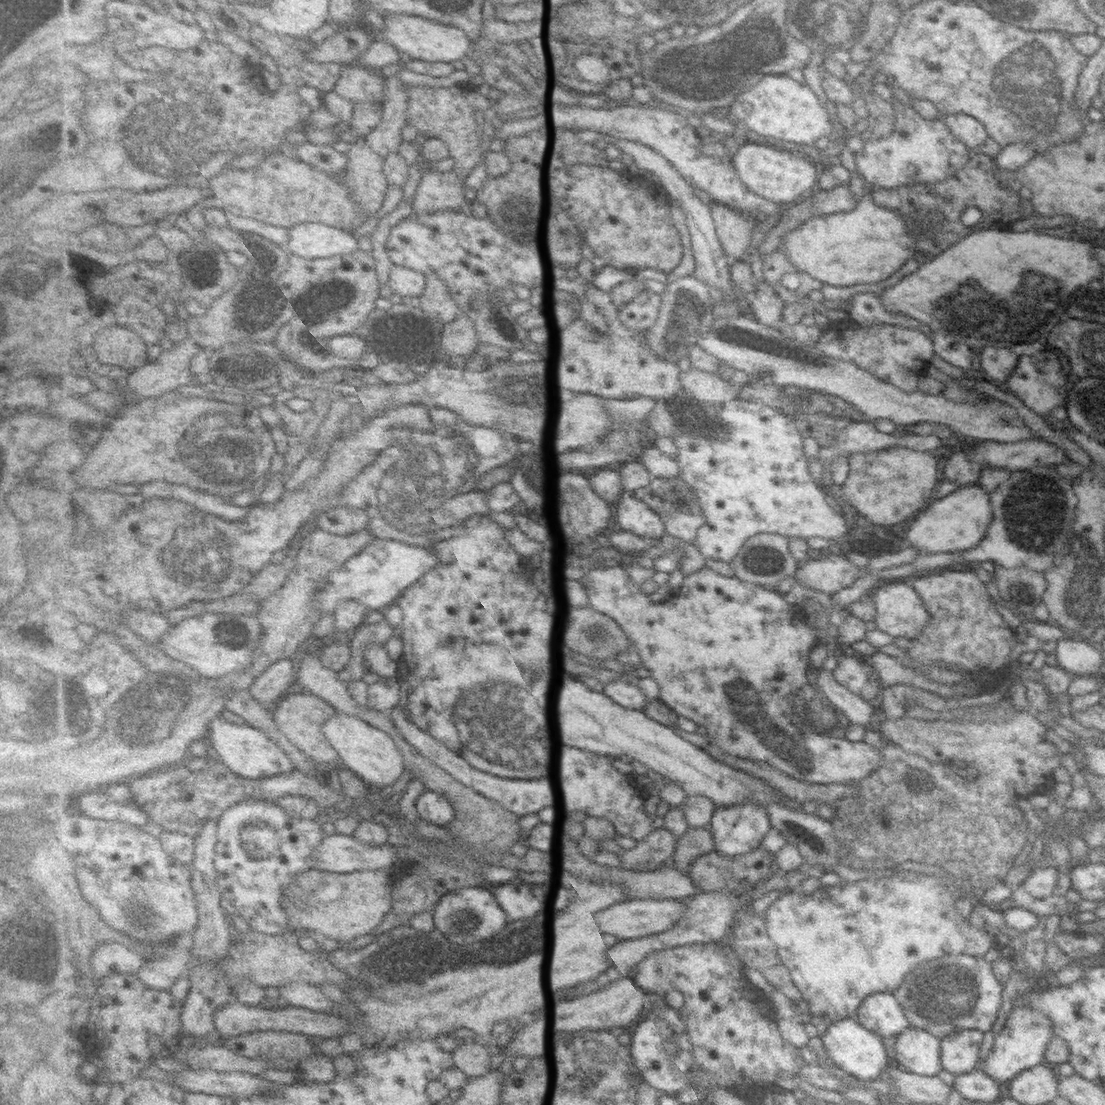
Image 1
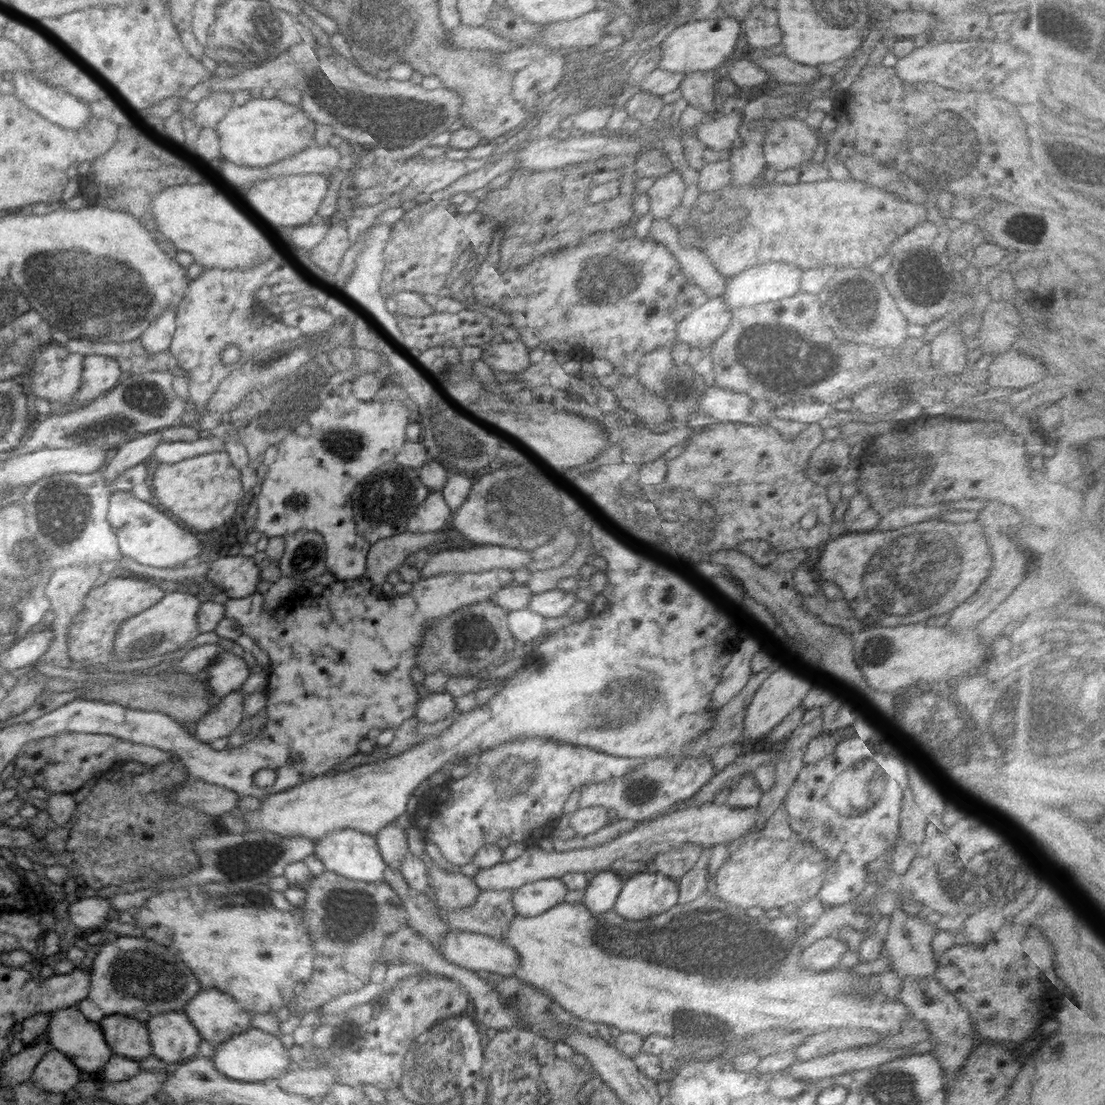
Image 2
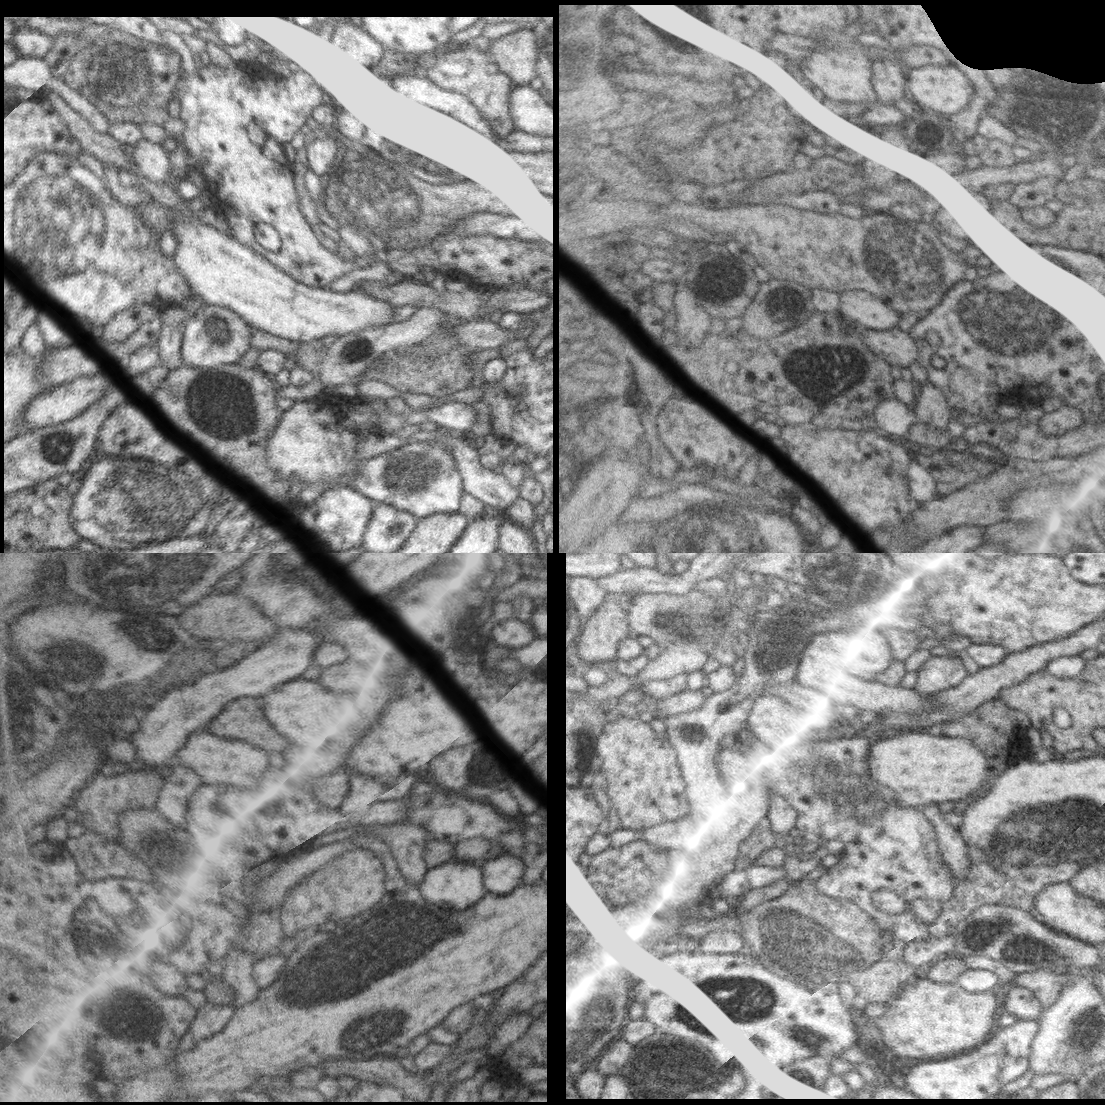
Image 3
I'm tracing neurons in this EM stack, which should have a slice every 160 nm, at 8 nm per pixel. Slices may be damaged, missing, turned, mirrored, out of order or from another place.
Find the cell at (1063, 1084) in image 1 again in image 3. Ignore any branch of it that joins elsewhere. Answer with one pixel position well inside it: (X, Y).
(519, 543)

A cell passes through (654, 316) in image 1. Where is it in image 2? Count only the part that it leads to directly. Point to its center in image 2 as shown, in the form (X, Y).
(466, 328)

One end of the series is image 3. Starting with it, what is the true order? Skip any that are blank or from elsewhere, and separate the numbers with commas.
3, 2, 1

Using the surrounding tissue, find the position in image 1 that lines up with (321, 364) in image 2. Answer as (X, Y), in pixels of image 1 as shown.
(759, 368)

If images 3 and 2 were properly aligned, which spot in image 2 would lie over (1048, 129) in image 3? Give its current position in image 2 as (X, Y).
(596, 99)

